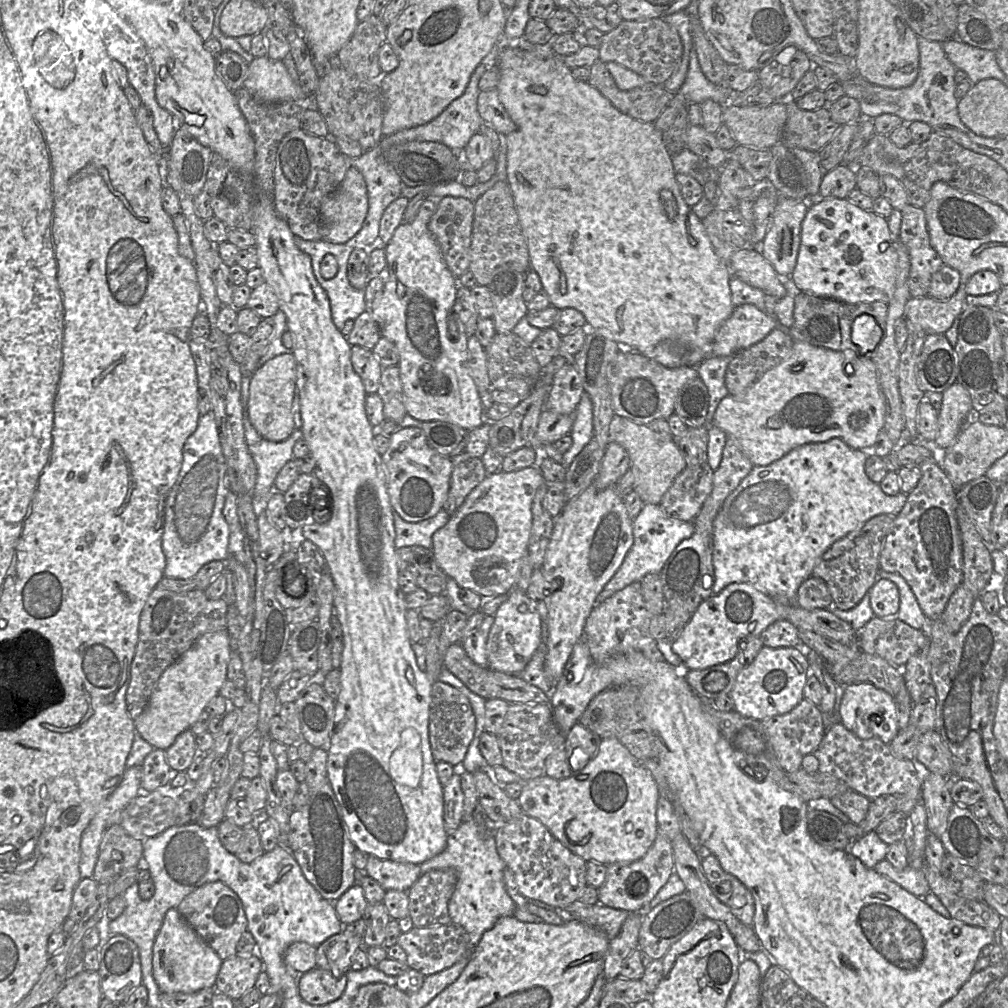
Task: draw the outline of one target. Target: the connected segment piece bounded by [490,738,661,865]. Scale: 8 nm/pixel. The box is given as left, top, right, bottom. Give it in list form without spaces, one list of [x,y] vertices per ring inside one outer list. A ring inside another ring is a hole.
[[[615,738],[601,739],[599,749],[595,756],[592,758],[592,760],[580,772],[572,774],[567,779],[557,780],[550,778],[546,776],[546,774],[544,774],[536,779],[522,781],[518,775],[510,772],[503,766],[498,766],[493,769],[490,769],[490,773],[493,779],[500,785],[520,783],[522,787],[522,792],[517,801],[521,811],[527,816],[538,820],[543,826],[547,828],[547,830],[554,838],[556,838],[561,844],[563,844],[569,851],[579,856],[586,862],[593,861],[599,864],[609,865],[616,862],[631,863],[637,861],[646,854],[658,834],[656,808],[658,798],[661,795],[658,785],[655,782],[651,773],[636,758],[634,758],[628,752],[628,750]]]

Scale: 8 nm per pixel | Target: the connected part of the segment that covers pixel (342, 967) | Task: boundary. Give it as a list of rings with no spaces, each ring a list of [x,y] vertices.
[[[343,929],[329,937],[316,950],[316,968],[331,972],[334,976],[346,974],[356,952],[364,948],[363,937]]]

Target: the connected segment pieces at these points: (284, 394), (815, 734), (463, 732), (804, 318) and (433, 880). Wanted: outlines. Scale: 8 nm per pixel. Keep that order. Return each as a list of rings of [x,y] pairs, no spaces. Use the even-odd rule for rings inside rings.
[[[292,353],[275,356],[260,365],[250,377],[248,416],[252,426],[265,440],[281,442],[295,430],[292,403],[296,388],[296,360]]]
[[[805,698],[791,711],[766,718],[761,723],[770,740],[779,765],[788,772],[794,772],[801,768],[803,757],[816,751],[825,734],[822,712],[817,705]]]
[[[435,681],[431,691],[429,739],[436,762],[449,763],[455,768],[455,773],[458,772],[474,737],[475,728],[475,716],[468,698],[451,685]]]
[[[800,292],[794,298],[794,322],[789,328],[789,335],[794,341],[803,341],[834,351],[851,350],[860,355],[859,348],[852,342],[851,329],[854,320],[862,314],[873,316],[883,332],[885,331],[888,303],[876,301],[872,303],[847,304],[835,299],[822,298],[810,293]]]
[[[452,868],[435,869],[421,874],[407,891],[409,917],[414,927],[451,923],[448,905],[456,884],[457,873]]]

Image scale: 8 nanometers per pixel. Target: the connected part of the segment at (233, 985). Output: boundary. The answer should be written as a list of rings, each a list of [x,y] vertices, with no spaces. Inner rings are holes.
[[[257,953],[248,957],[234,955],[223,960],[216,978],[215,990],[233,1000],[240,1000],[252,988],[264,969],[263,962]]]

